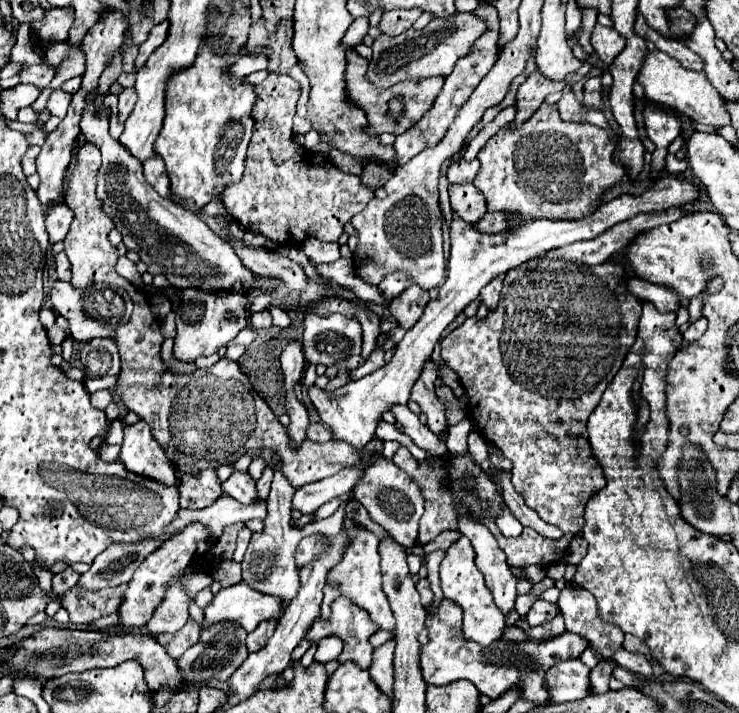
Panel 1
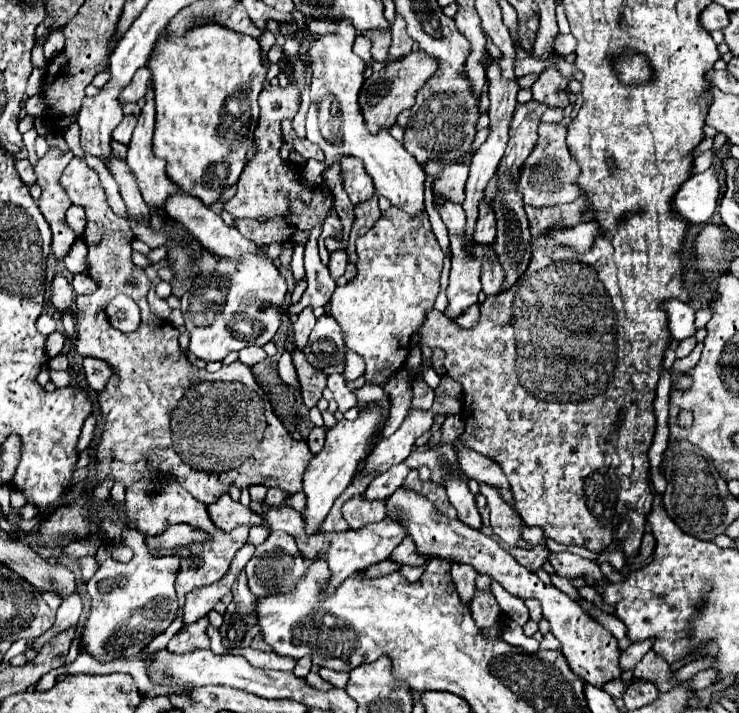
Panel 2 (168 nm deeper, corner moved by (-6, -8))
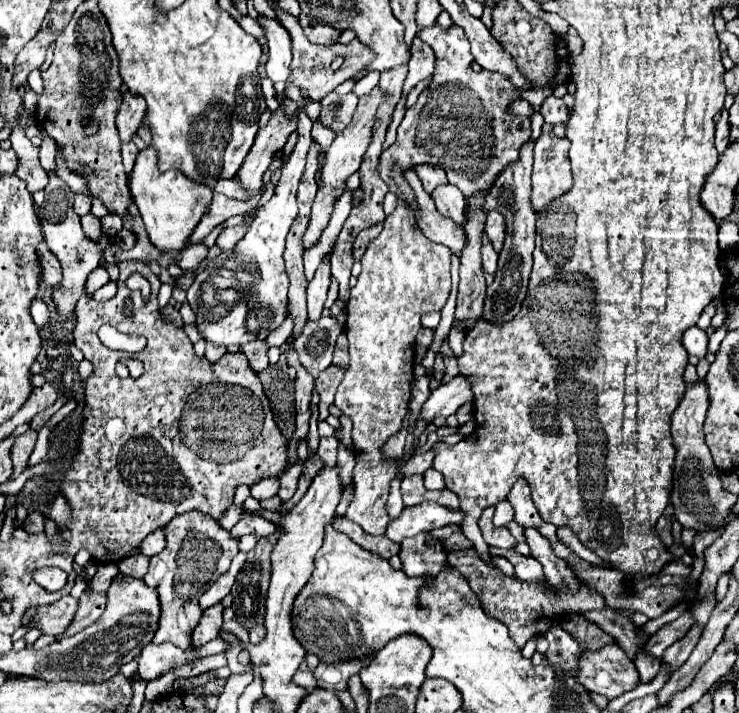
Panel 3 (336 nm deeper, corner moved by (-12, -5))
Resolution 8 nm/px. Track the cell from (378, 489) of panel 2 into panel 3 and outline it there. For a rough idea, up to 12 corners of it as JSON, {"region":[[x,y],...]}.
{"region":[[434,451],[416,453],[404,467],[404,477],[432,467]]}

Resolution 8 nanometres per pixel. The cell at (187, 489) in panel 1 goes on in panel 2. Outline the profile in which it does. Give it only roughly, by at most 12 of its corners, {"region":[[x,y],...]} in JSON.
{"region":[[224,492],[208,504],[210,520],[224,532],[262,518]]}

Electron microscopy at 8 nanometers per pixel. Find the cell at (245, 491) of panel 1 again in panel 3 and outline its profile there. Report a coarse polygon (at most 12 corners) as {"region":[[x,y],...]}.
{"region":[[436,503],[404,507],[386,537],[400,543],[420,531],[460,525],[460,511]]}

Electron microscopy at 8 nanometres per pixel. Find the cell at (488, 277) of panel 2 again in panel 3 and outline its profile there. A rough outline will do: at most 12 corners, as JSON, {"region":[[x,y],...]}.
{"region":[[482,237],[482,267],[488,273],[498,269],[498,253],[488,237]]}

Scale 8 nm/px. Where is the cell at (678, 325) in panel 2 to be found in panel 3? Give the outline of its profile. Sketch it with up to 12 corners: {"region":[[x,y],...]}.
{"region":[[696,325],[684,333],[688,355],[704,359],[708,335]]}

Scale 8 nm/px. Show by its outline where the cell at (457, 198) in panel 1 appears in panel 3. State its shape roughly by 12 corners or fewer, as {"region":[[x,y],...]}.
{"region":[[488,213],[486,235],[496,253],[504,245],[504,217]]}

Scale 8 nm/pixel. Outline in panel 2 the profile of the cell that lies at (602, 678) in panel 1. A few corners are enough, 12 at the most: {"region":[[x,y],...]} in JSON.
{"region":[[652,640],[634,642],[620,654],[622,672],[634,670]]}

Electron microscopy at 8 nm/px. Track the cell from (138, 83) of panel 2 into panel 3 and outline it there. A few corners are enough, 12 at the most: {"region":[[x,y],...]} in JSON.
{"region":[[126,93],[116,127],[122,143],[132,141],[144,113],[144,99]]}

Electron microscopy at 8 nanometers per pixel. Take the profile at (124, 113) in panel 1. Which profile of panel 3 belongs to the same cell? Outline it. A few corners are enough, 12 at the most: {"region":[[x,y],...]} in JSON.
{"region":[[122,145],[122,161],[126,173],[132,173],[138,147]]}

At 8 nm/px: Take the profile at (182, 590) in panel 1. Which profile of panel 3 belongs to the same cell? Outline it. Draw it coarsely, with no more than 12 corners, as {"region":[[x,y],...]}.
{"region":[[246,553],[232,559],[230,569],[200,597],[202,609],[230,593]]}

